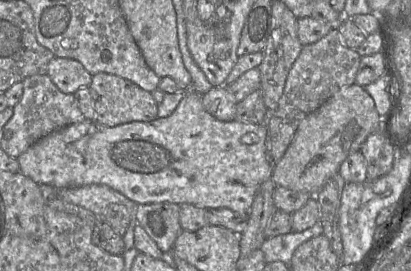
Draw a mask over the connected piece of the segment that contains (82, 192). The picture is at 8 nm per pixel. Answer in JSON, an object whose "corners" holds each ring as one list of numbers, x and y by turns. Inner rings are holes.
{"corners":[[100,184,68,188,57,191,55,196,59,197,63,201,81,206,93,212,102,220,106,209,110,204,124,205,131,216,130,224,123,235,125,251,135,247,134,228,137,224,136,211,138,204,134,201,128,199,126,196,110,187]]}

